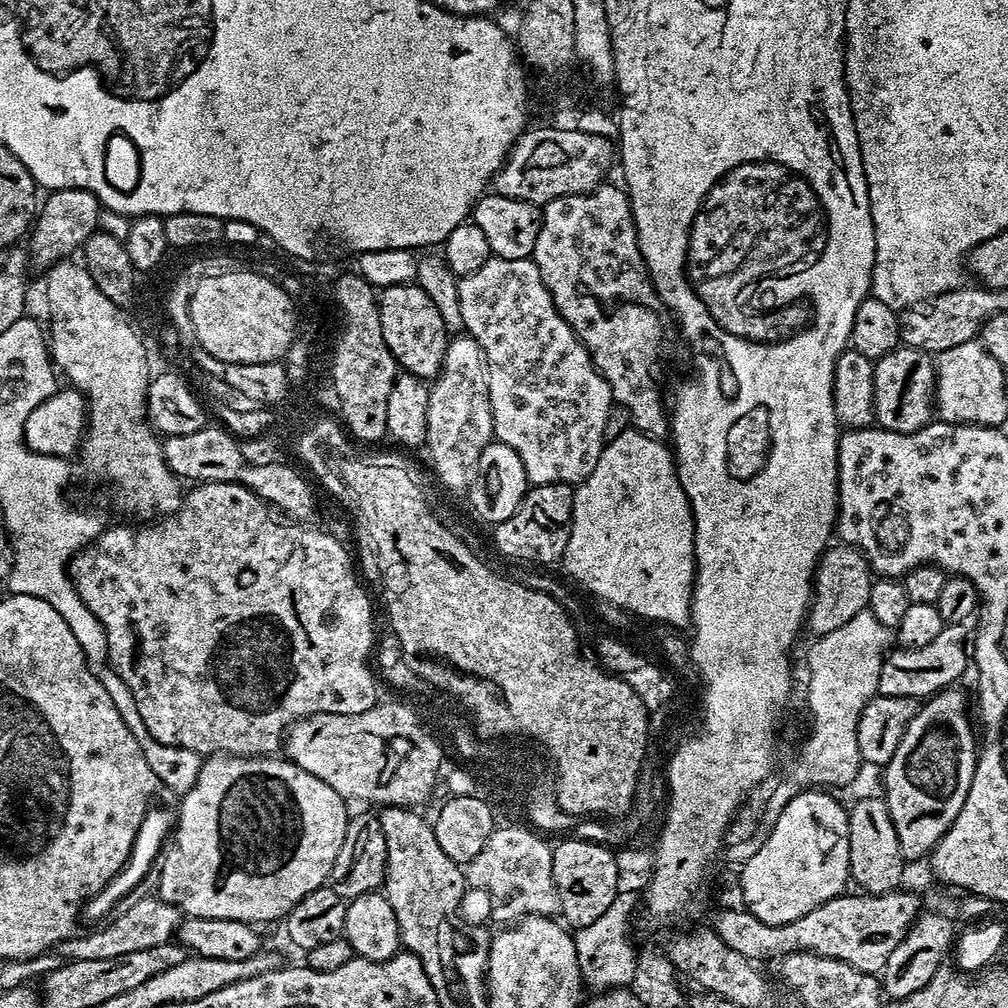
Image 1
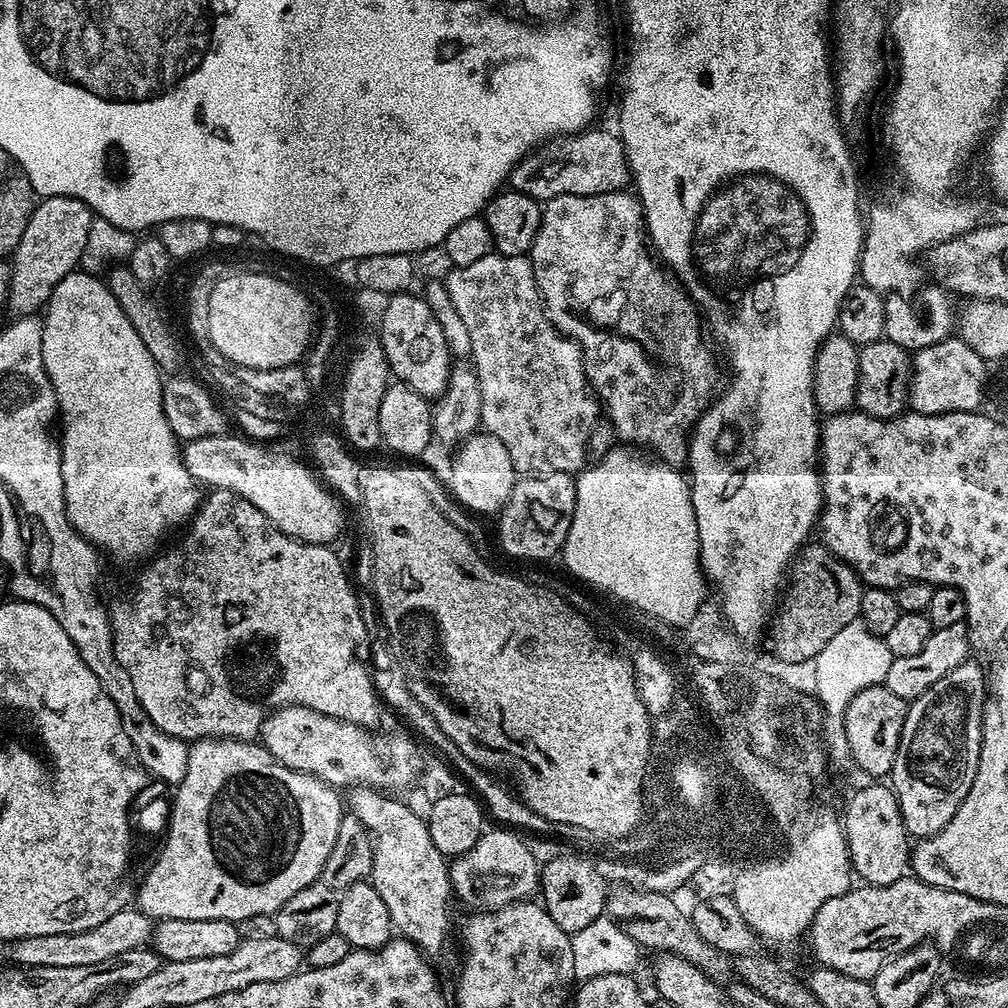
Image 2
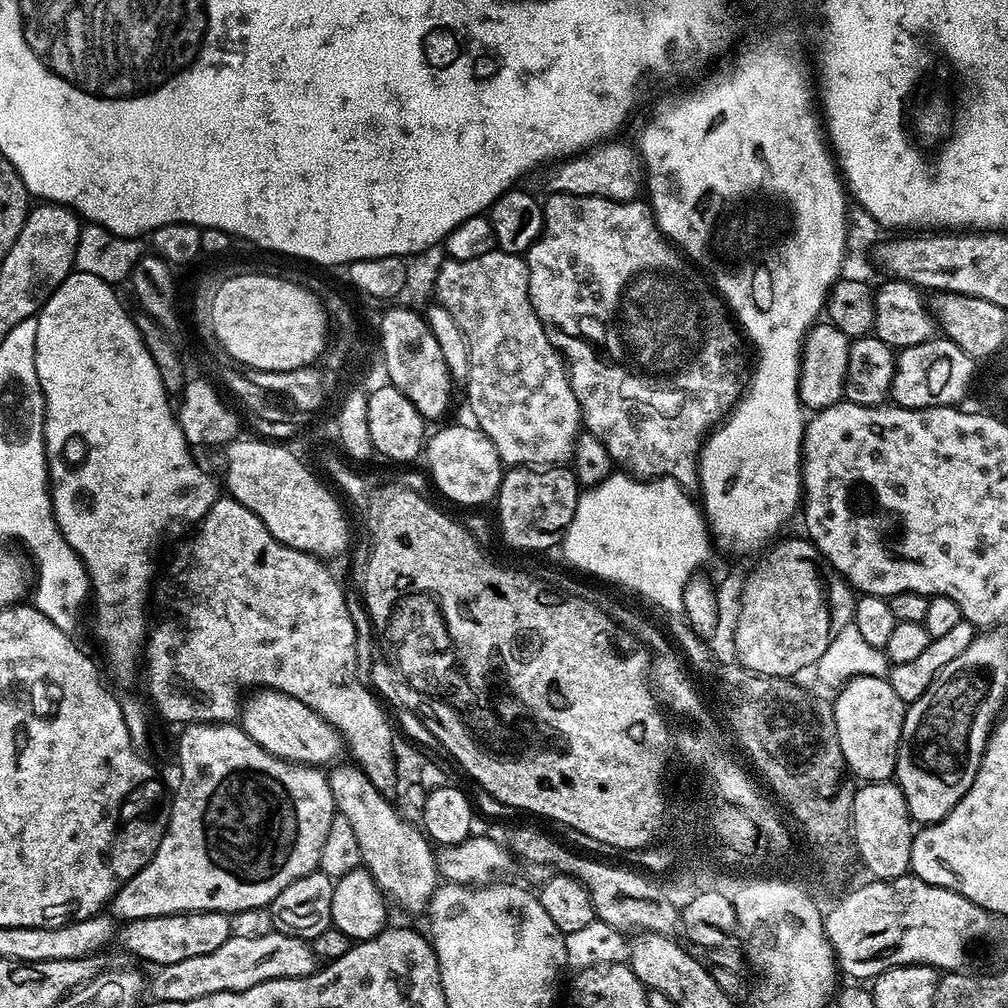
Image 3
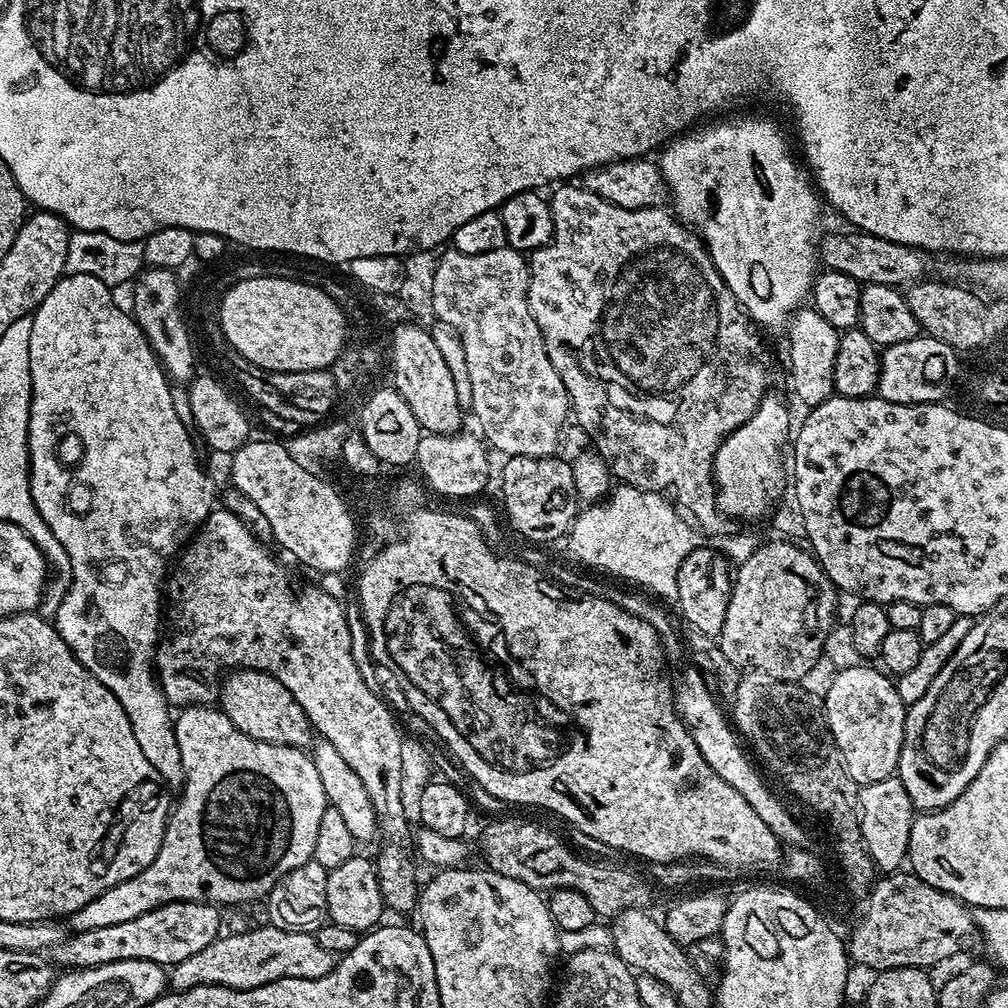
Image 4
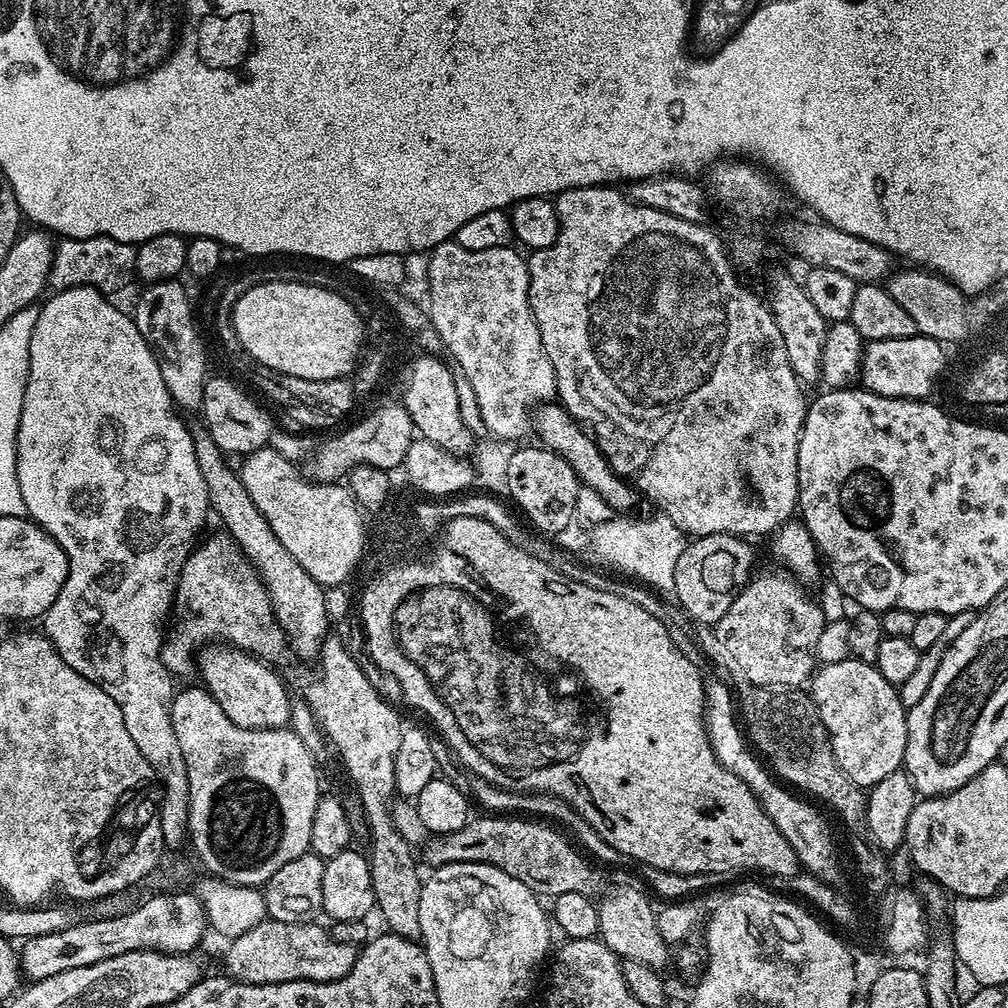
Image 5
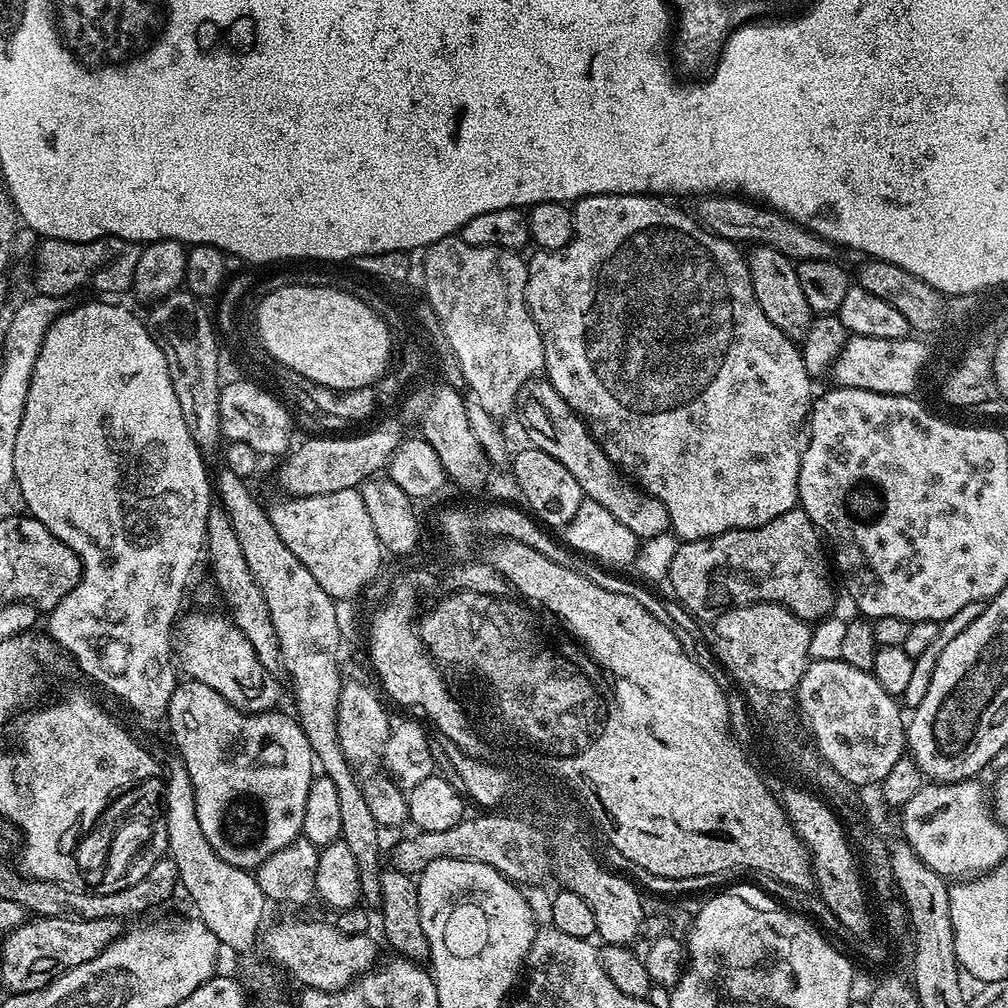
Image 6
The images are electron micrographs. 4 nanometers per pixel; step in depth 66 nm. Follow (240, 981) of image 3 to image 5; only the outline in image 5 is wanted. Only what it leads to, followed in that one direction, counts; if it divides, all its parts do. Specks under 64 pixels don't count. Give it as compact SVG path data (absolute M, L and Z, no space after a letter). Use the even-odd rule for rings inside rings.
M266 918L260 923L258 926L254 926L250 930L246 930L246 934L242 934L241 936L235 937L231 941L232 944L228 948L228 953L224 956L224 964L226 967L227 975L237 979L244 981L245 984L281 984L282 982L290 982L291 980L313 980L314 982L330 982L331 980L337 980L338 978L342 978L346 974L350 974L350 970L354 966L354 962L356 961L356 957L358 955L357 946L347 944L346 942L338 942L335 941L334 938L331 937L329 929L325 927L323 924L312 924L316 922L305 922L302 924L291 924L290 922L278 922L277 920Z

